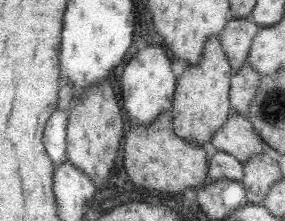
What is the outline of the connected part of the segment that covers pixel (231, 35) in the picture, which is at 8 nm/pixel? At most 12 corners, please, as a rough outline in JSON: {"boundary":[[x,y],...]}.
{"boundary":[[228,20],[218,39],[233,73],[242,67],[260,26]]}

